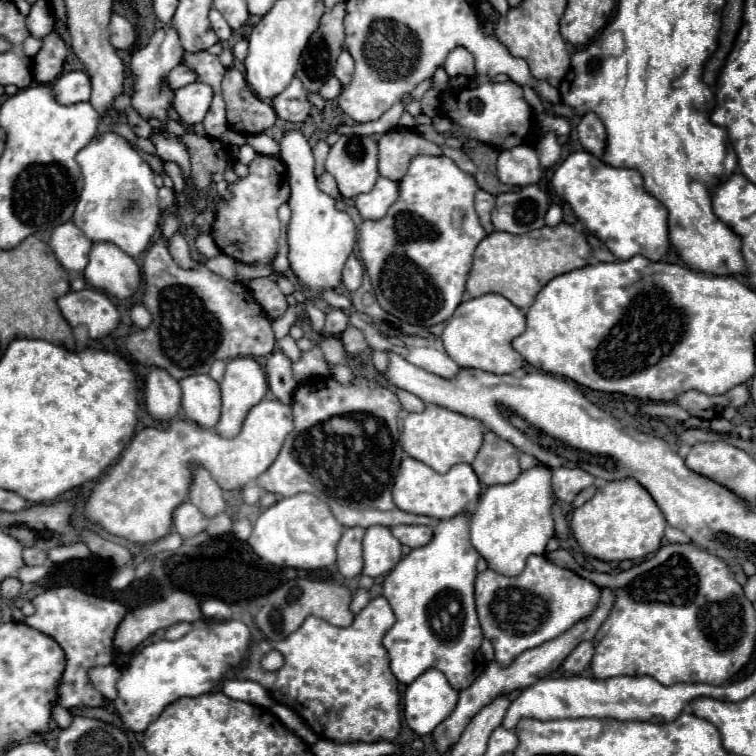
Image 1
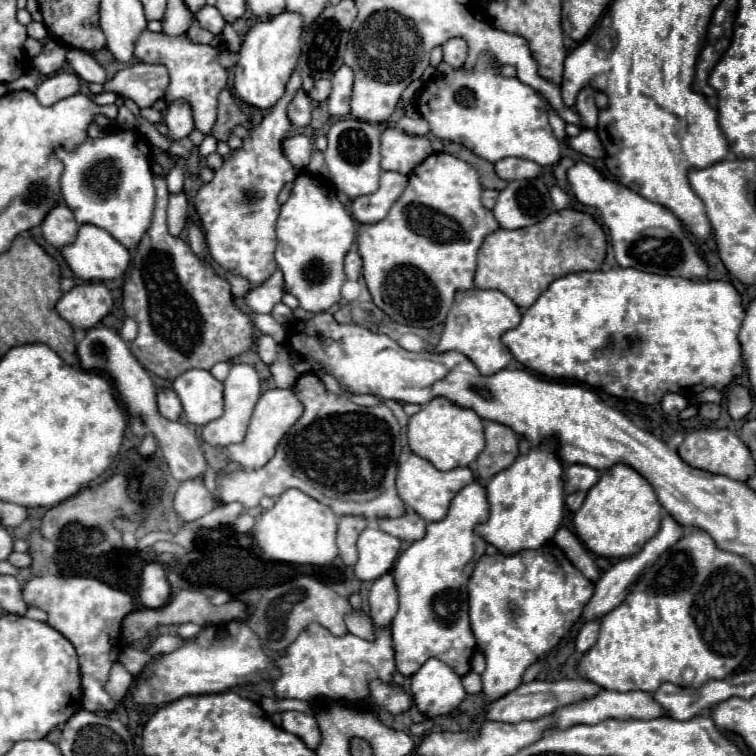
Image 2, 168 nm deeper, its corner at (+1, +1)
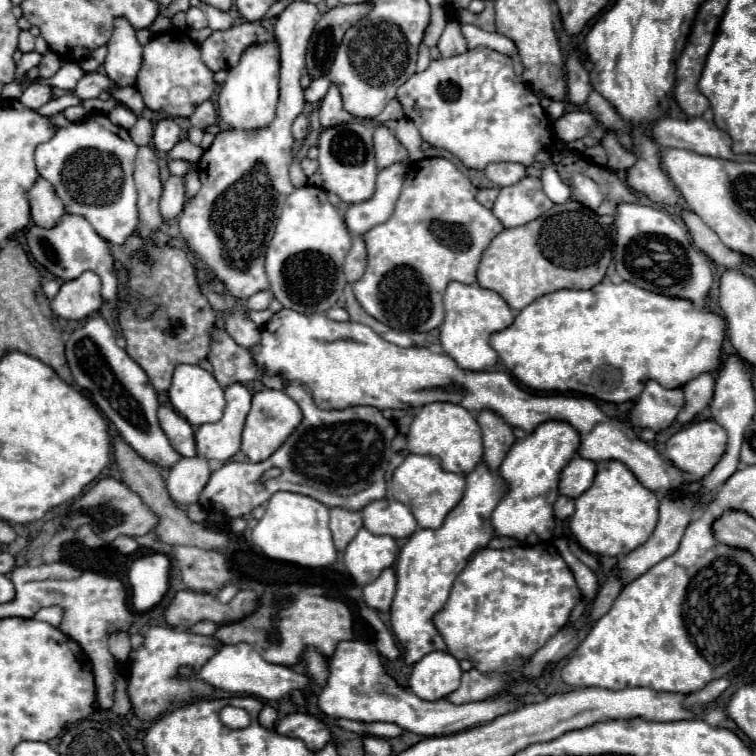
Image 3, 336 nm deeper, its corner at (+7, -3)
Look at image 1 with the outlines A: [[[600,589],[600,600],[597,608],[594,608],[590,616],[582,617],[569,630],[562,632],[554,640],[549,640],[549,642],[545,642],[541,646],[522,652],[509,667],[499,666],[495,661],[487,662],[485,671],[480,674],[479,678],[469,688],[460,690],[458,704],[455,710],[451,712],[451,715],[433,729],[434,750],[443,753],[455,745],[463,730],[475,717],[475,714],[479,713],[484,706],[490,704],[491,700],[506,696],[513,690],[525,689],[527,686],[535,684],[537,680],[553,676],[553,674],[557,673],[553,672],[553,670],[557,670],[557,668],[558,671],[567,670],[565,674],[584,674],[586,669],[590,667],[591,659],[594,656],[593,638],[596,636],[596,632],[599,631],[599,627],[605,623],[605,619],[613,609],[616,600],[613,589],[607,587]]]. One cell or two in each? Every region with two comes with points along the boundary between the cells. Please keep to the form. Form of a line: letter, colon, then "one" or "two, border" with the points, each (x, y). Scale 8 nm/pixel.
A: two, border (592, 641), (590, 639), (582, 640), (566, 656), (560, 667), (561, 669)

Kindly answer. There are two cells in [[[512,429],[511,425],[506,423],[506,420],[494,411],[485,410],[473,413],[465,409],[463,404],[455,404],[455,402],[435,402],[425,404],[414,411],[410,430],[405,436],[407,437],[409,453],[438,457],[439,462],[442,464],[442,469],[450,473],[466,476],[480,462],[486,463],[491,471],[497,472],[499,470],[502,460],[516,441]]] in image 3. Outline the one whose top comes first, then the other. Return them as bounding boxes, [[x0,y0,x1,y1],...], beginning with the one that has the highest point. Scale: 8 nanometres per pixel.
[[407,402,483,476],[474,411,516,472]]

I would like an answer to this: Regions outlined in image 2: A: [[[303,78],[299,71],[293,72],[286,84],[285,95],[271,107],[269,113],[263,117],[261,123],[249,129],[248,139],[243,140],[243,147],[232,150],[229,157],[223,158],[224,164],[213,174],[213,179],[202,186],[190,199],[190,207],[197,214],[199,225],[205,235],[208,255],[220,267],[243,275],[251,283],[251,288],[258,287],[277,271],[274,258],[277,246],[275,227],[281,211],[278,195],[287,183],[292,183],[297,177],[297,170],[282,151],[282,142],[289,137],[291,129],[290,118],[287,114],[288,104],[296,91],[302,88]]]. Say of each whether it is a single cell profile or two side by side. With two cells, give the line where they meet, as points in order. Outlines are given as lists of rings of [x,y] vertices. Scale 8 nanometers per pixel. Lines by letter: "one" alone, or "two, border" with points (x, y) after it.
A: one

